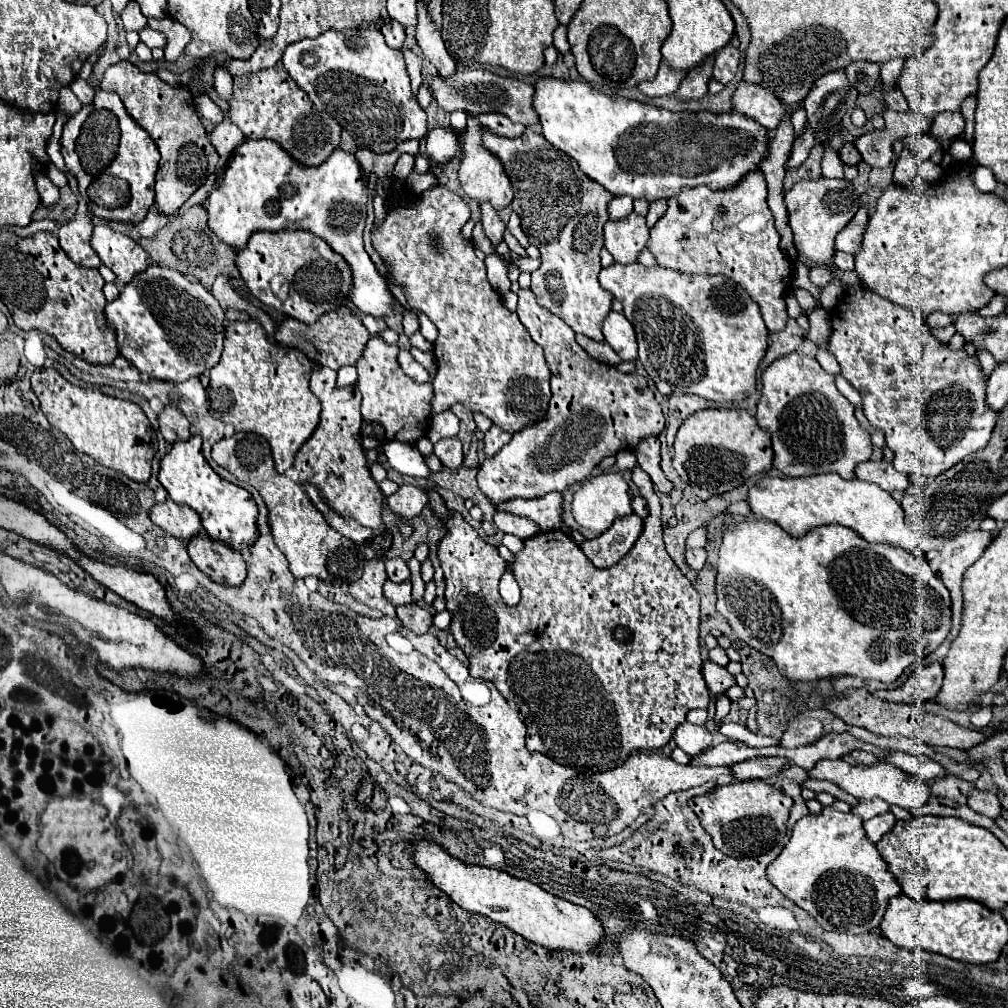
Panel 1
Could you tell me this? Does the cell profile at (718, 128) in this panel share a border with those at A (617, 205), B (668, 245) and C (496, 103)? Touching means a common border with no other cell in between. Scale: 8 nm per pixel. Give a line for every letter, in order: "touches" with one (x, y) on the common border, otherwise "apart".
A: touches (624, 195)
B: touches (711, 188)
C: touches (534, 107)

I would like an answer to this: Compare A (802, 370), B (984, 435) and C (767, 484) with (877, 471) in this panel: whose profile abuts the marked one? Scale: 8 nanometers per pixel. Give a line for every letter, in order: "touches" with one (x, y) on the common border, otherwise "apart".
A: touches (857, 464)
B: touches (897, 470)
C: touches (878, 486)

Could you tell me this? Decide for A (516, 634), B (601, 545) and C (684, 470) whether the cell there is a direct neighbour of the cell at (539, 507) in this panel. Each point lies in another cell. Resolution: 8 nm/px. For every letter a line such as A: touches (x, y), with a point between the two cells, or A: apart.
A: touches (550, 530)
B: apart
C: apart

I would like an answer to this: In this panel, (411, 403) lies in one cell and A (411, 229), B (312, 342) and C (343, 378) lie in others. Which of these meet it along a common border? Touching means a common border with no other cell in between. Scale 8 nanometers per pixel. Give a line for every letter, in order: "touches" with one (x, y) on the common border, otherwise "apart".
A: touches (433, 398)
B: touches (362, 351)
C: touches (357, 374)

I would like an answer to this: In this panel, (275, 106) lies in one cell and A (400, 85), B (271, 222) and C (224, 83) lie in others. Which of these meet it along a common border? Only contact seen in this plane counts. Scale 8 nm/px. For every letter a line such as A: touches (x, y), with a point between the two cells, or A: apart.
A: touches (308, 96)
B: touches (290, 154)
C: touches (233, 91)

